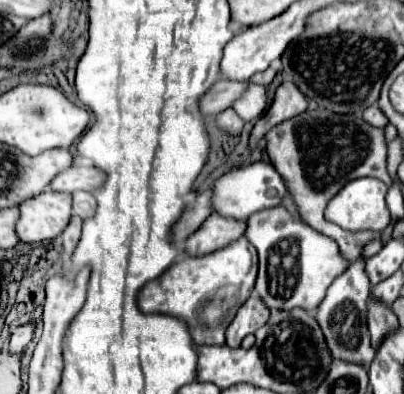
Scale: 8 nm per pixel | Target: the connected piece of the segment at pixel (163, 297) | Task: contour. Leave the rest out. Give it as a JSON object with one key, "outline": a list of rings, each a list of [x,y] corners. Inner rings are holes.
{"outline":[[[241,237],[235,243],[205,257],[183,257],[161,277],[145,283],[137,303],[143,313],[165,313],[187,323],[191,339],[205,345],[225,345],[225,329],[237,309],[253,293],[257,277],[257,251]]]}

